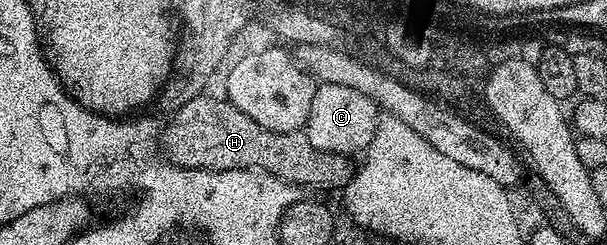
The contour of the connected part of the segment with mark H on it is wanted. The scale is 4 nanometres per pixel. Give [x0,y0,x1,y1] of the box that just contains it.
[161,95,353,191]

